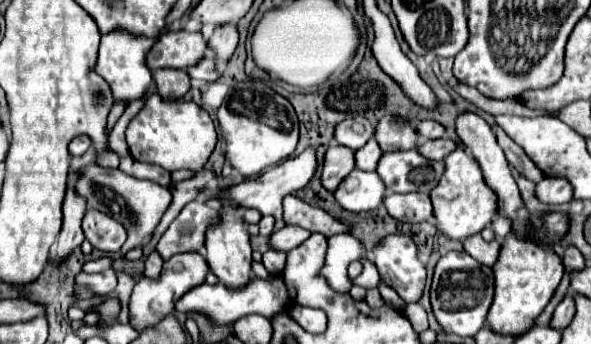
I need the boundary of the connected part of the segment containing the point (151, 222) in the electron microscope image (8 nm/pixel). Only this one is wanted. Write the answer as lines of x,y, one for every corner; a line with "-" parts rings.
96,163
84,165
78,171
76,193
86,199
88,207
104,211
106,215
114,217
128,229
128,241
122,247
124,253
138,245
144,245
152,237
156,225
160,223
164,211
168,209
172,201
170,191
154,181
142,181
142,179
122,173
120,169
104,169
102,165
96,165

